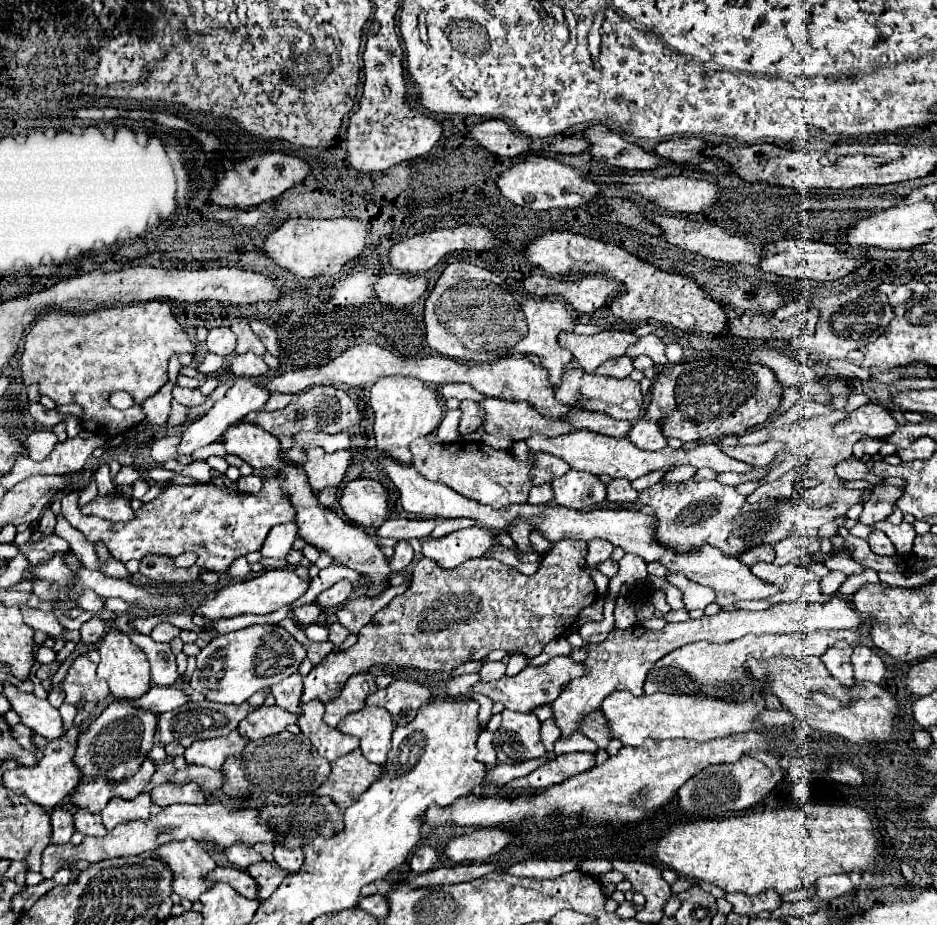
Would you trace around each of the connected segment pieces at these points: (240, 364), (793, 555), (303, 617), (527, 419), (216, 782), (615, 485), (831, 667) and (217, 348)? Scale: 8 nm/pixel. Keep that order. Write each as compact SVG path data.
M245 353L245 355L235 355L231 359L231 373L235 377L261 377L267 373L267 365L263 363L261 357L253 355L253 353Z
M789 536L787 539L779 541L779 543L775 545L777 557L775 557L773 563L781 566L799 561L803 555L807 555L808 544L809 540L805 536L803 536L803 538Z
M315 603L309 605L309 607L299 607L299 609L293 611L295 621L297 621L299 625L311 625L311 623L315 623L317 617L319 617L319 613L321 613L321 609L319 609Z
M485 399L481 407L487 411L485 429L489 433L509 437L513 443L525 441L537 433L545 437L557 437L573 431L573 427L569 427L569 423L561 419L537 415L537 411L533 411L533 407L529 407L527 403L505 403L503 399Z
M189 765L185 769L177 769L169 777L169 781L175 783L175 785L185 785L185 783L195 781L203 791L217 791L221 787L221 771Z
M613 479L607 485L607 499L613 503L631 503L637 499L637 491L627 479Z
M839 641L837 645L833 645L821 656L821 660L831 677L837 679L843 687L853 687L855 685L851 653L853 653L853 647L845 641Z
M229 327L211 329L209 335L207 335L205 345L211 353L217 353L217 355L223 355L223 357L235 355L235 335Z

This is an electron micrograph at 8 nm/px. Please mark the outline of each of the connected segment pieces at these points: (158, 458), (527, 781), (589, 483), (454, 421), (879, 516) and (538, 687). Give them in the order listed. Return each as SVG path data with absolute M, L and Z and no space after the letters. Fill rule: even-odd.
M177 435L177 437L163 437L163 439L155 441L153 447L151 447L151 457L153 457L153 461L155 461L155 463L165 463L165 461L169 461L169 459L175 459L175 461L179 461L179 463L193 463L195 459L193 459L191 455L179 455L179 453L177 453L179 441L181 441L179 435Z
M567 753L567 755L559 755L551 761L547 761L545 765L537 767L535 771L531 771L527 777L521 779L513 779L507 785L507 793L513 791L543 791L549 789L557 783L563 783L565 779L583 773L587 769L591 769L593 763L593 753Z
M569 471L551 483L553 501L567 509L587 509L605 499L605 485L591 473Z
M447 411L441 425L437 427L437 437L441 443L455 443L459 439L459 417L461 417L461 411Z
M891 485L873 487L871 497L865 503L863 513L859 517L859 523L875 525L877 521L885 521L893 513L899 497L901 497L901 487L891 487Z
M553 657L545 665L539 665L539 667L527 665L515 677L503 675L497 681L489 681L489 683L479 681L479 683L473 685L473 691L487 695L495 703L501 701L507 709L513 709L513 711L519 711L519 713L531 713L539 705L553 703L559 697L561 687L565 687L571 679L575 679L575 677L579 677L583 673L585 673L585 665L583 663L573 663L569 657Z

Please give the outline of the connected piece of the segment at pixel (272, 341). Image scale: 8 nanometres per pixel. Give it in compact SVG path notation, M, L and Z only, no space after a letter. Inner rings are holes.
M251 321L251 329L253 329L255 335L263 341L267 353L271 353L273 357L279 357L279 341L277 341L275 329L271 329L269 325L265 325L265 323L261 323L261 321Z

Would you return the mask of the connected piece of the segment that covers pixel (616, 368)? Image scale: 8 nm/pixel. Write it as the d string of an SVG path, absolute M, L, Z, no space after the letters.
M623 355L621 359L611 359L609 363L603 363L601 367L597 367L595 375L605 375L605 377L615 377L615 379L623 379L633 371L633 361Z

